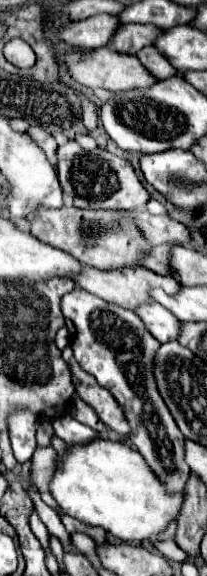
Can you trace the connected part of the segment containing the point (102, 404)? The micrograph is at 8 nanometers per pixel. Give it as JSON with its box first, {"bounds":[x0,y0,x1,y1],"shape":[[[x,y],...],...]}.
{"bounds":[62,348,130,434],"shape":[[[64,348],[62,350],[62,358],[64,362],[70,366],[72,372],[72,382],[76,386],[76,392],[80,394],[80,398],[90,404],[94,408],[94,412],[98,414],[98,418],[112,430],[120,432],[120,434],[130,434],[130,424],[124,416],[124,410],[116,404],[116,398],[102,388],[94,376],[90,376],[88,372],[78,368],[78,362],[72,356],[72,348]]]}

